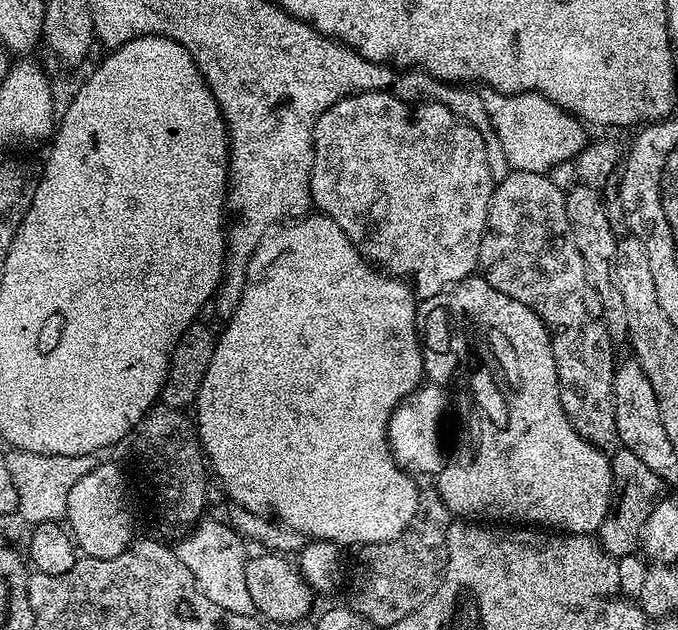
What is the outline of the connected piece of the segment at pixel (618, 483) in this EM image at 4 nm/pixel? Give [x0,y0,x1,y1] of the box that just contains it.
[598,446,662,558]

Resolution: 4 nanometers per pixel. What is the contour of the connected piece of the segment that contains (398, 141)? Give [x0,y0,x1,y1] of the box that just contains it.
[308,90,494,300]

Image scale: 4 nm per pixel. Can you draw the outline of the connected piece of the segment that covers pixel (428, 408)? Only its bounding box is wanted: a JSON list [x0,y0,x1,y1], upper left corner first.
[388,382,450,476]

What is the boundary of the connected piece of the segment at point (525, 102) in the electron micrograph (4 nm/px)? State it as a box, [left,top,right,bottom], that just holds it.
[480,88,590,174]

